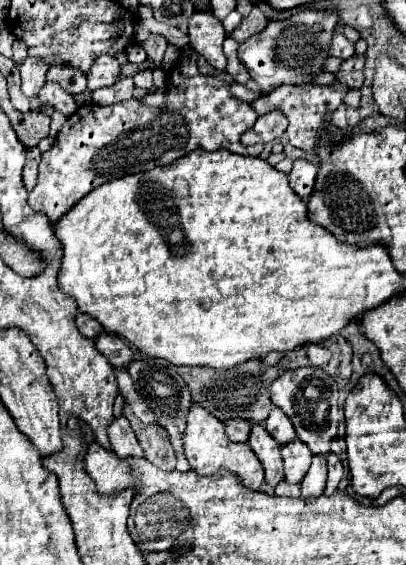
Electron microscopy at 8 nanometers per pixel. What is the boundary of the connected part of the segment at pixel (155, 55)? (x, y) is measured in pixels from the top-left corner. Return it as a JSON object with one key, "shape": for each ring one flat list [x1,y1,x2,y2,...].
{"shape":[[150,35,144,43,138,41,138,45,142,45,142,49,148,53,148,59,150,59,150,61,154,61,154,63,160,65,168,41,166,41,162,35]]}

